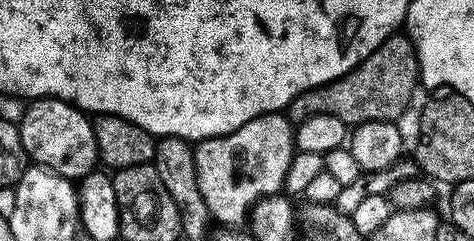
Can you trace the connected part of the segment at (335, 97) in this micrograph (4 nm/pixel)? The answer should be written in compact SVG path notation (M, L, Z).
M406 34L388 37L368 58L358 63L348 74L330 84L321 84L319 88L309 88L290 104L288 115L295 125L312 118L312 114L332 114L348 126L357 126L364 122L397 122L400 114L411 107L414 91L420 88L420 65L418 49L414 41Z

